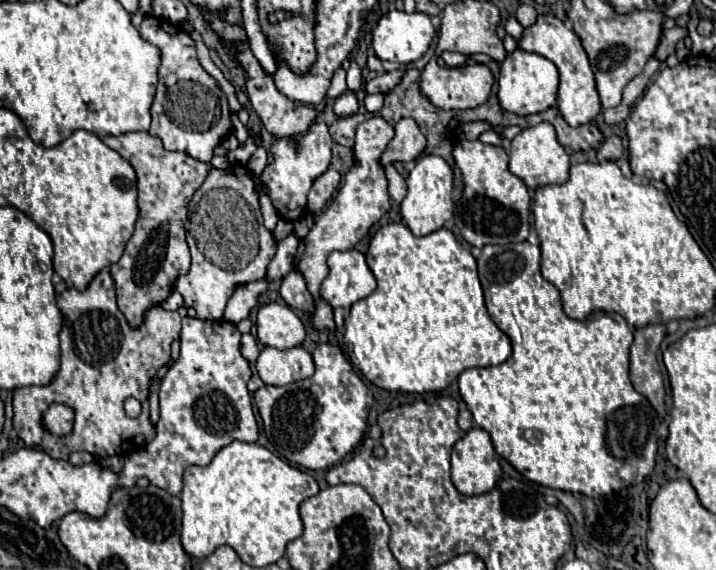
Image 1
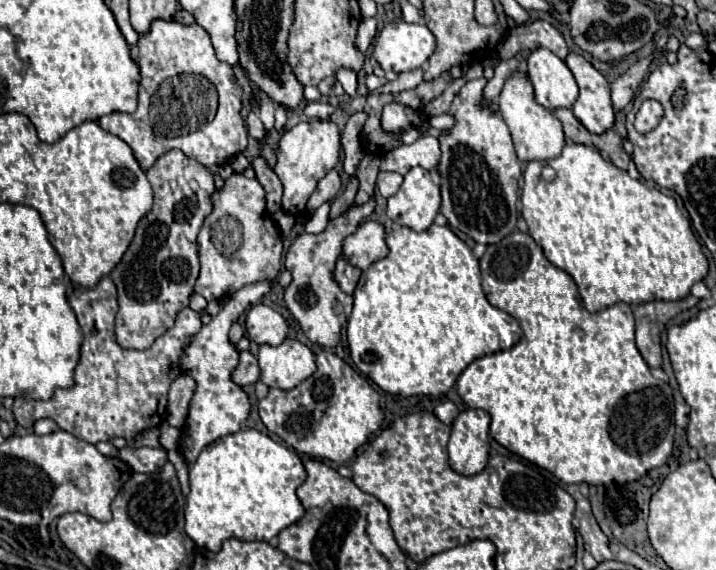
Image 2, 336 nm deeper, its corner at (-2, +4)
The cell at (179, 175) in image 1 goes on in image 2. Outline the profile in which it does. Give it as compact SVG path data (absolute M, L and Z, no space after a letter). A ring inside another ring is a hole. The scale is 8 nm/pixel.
M181 150L165 152L145 174L153 188L153 198L155 198L153 208L149 214L141 218L129 250L111 272L111 280L115 282L119 292L115 334L119 346L127 350L147 350L163 332L167 332L167 328L173 326L177 312L189 304L189 296L193 294L193 284L199 276L197 232L203 224L203 218L211 212L209 196L215 190L215 182L209 168L205 168L193 158L187 158Z

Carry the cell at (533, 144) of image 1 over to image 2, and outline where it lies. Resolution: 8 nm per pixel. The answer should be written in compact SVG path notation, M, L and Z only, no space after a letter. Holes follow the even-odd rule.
M515 72L505 82L501 96L499 96L499 112L501 112L501 118L505 120L511 136L513 136L515 152L521 162L551 160L551 158L559 156L559 152L563 150L563 146L565 146L563 128L561 128L559 120L549 110L545 110L543 106L539 106L533 100L533 88L531 88L531 82L527 80L525 74Z

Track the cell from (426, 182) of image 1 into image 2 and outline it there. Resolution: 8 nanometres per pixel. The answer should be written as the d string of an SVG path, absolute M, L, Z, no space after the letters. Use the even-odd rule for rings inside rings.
M415 166L405 174L405 180L395 196L387 200L387 216L409 226L415 232L427 230L441 208L441 192L429 170Z

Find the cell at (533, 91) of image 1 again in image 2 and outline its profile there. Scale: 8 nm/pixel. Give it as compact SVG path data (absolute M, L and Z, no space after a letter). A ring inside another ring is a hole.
M537 48L527 58L527 78L533 84L535 100L547 108L571 108L577 100L577 82L567 64L547 48Z

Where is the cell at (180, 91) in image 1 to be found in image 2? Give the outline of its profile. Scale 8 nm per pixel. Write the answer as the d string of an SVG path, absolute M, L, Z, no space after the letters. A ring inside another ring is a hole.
M155 20L151 28L139 36L139 106L133 114L115 112L103 116L99 120L101 128L119 136L135 154L135 160L143 170L151 168L151 164L165 152L179 148L189 158L195 158L203 166L225 164L235 154L245 152L247 148L247 126L241 116L241 98L243 90L235 80L233 68L221 60L217 60L209 34L201 26L183 26L179 22Z

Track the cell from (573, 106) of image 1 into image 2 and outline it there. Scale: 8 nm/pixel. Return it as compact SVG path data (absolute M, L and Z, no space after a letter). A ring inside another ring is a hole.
M569 52L565 64L579 84L579 98L573 104L575 118L595 134L603 134L613 126L615 114L609 98L609 84L603 74L581 54Z

